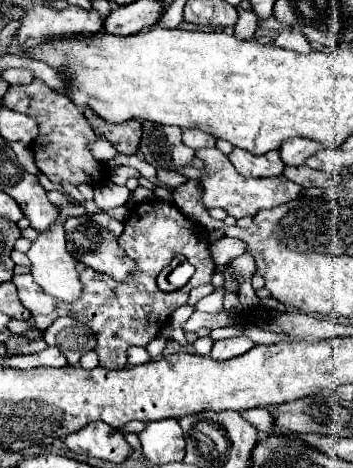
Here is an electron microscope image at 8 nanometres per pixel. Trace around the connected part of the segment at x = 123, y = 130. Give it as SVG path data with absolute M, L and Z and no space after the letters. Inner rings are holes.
M91 108L83 110L83 114L87 116L93 130L97 134L105 136L117 148L117 152L135 154L135 150L139 148L139 140L141 140L141 122L139 120L125 120L121 124L113 124L113 122L99 118Z

